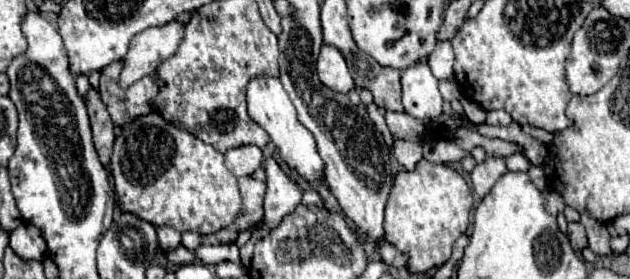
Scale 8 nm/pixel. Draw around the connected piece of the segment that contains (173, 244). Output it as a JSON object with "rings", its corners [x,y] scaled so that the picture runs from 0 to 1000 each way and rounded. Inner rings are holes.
{"rings":[[[256,810],[249,817],[249,860],[259,896],[278,896],[287,875],[287,839],[271,810]]]}

